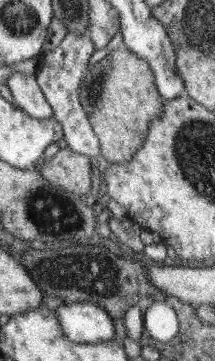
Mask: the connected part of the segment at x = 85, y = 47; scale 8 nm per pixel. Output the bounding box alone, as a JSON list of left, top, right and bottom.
[36,32,99,157]

